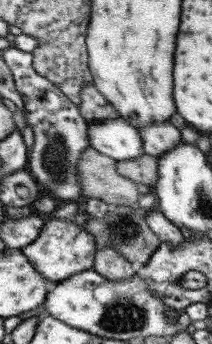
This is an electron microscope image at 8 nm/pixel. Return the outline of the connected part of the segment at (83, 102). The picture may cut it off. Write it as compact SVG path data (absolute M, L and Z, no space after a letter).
M92 82L84 83L80 91L78 112L86 125L99 123L103 119L119 118L114 107L94 88Z

